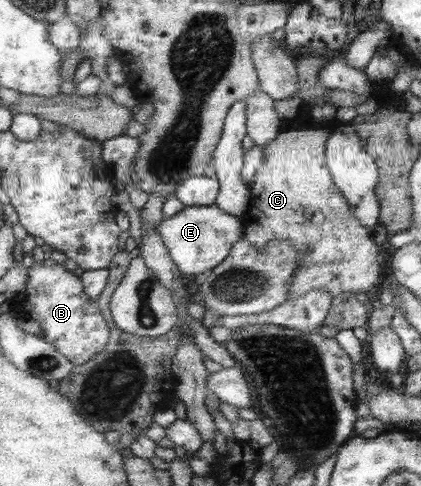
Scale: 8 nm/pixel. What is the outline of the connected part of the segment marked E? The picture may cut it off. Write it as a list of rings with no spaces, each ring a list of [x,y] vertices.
[[[218,204],[203,206],[185,206],[174,217],[164,218],[159,226],[160,233],[170,250],[174,263],[187,279],[198,277],[218,264],[229,255],[234,243],[244,236],[243,217],[229,214]]]

